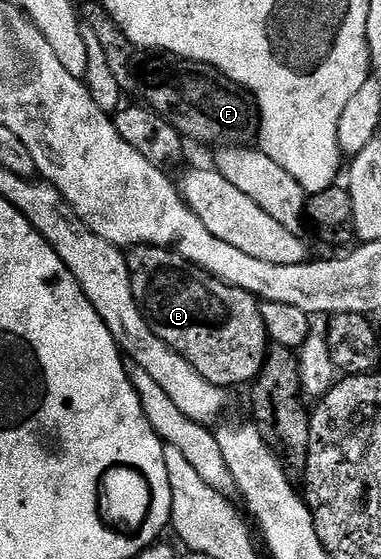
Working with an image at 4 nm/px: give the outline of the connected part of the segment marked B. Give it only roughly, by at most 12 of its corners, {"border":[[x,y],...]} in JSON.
{"border":[[171,248],[128,249],[154,334],[216,388],[271,347],[257,297]]}

